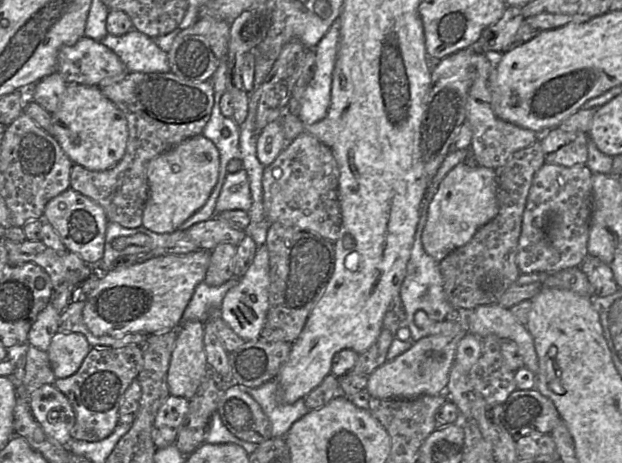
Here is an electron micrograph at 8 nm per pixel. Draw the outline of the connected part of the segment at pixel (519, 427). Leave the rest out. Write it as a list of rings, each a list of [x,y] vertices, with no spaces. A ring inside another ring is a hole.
[[[537,389],[515,390],[501,404],[490,405],[489,417],[515,440],[527,434],[550,434],[561,417],[554,403]]]

